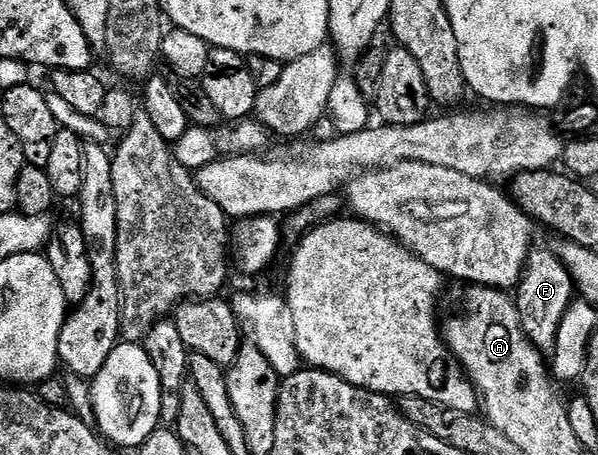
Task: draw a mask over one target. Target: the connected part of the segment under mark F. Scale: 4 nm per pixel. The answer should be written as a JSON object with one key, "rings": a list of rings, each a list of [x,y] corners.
{"rings":[[[539,247],[528,253],[528,261],[524,264],[524,274],[520,276],[514,298],[520,314],[520,324],[528,340],[541,353],[551,353],[556,350],[556,337],[562,317],[574,301],[574,284],[559,254],[555,250],[547,251],[546,248]]]}

